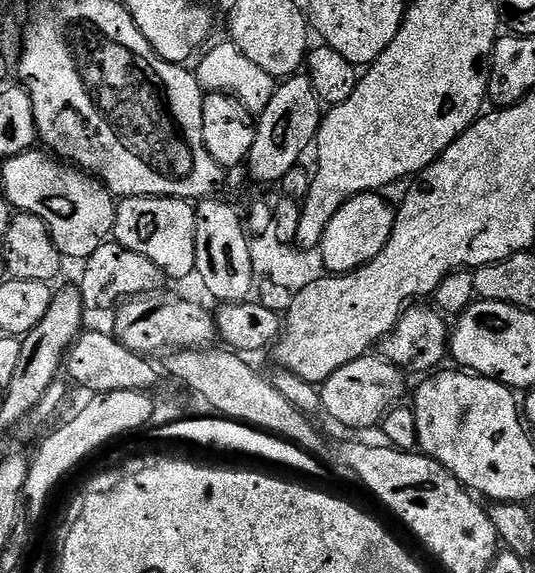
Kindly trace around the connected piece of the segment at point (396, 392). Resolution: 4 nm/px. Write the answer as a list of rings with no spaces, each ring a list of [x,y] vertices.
[[[364,356],[345,364],[345,368],[337,368],[337,372],[333,372],[333,376],[321,384],[322,413],[327,413],[333,421],[340,422],[351,430],[378,427],[387,411],[402,399],[399,397],[403,394],[404,371],[382,356],[371,357]]]

